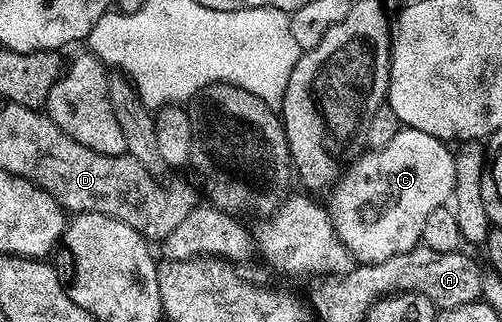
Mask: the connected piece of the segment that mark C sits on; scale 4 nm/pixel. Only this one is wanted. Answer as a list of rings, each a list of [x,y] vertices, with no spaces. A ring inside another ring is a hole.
[[[402,127],[388,145],[378,150],[367,150],[361,157],[345,168],[333,190],[334,207],[332,218],[334,228],[358,263],[379,263],[388,261],[388,257],[396,257],[400,253],[408,253],[422,241],[424,221],[441,212],[441,207],[451,202],[456,181],[454,168],[455,152],[449,151],[443,140],[432,137],[428,133],[420,133],[420,129]]]

